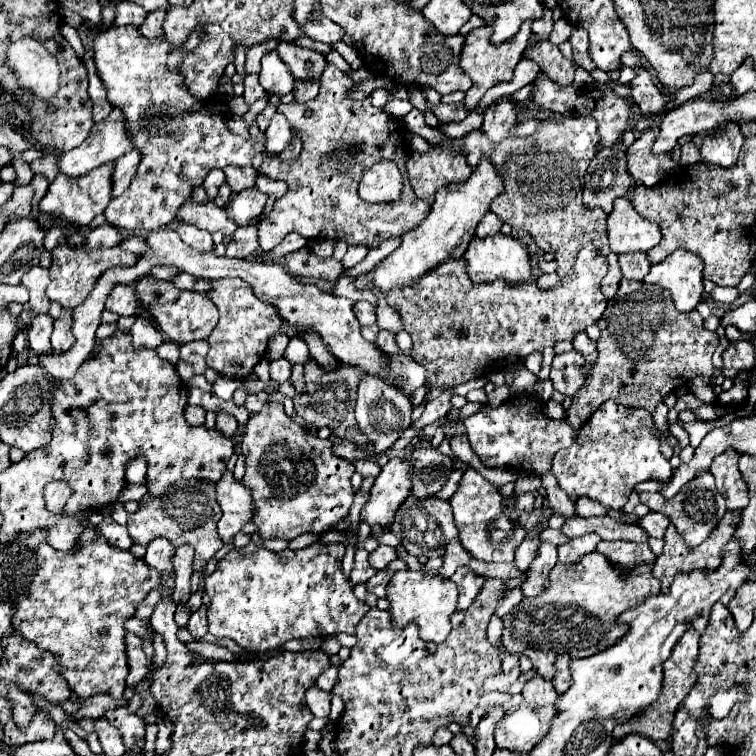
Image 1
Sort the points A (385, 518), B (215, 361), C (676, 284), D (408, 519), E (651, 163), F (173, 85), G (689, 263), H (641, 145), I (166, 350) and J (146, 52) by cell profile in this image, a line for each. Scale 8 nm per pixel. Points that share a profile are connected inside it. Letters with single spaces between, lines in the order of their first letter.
A
B
C G
D
E H
F J
I

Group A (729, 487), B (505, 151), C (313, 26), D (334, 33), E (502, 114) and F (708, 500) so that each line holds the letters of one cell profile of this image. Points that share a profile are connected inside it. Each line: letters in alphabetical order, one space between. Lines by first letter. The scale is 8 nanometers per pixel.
A
B
C D
E
F

